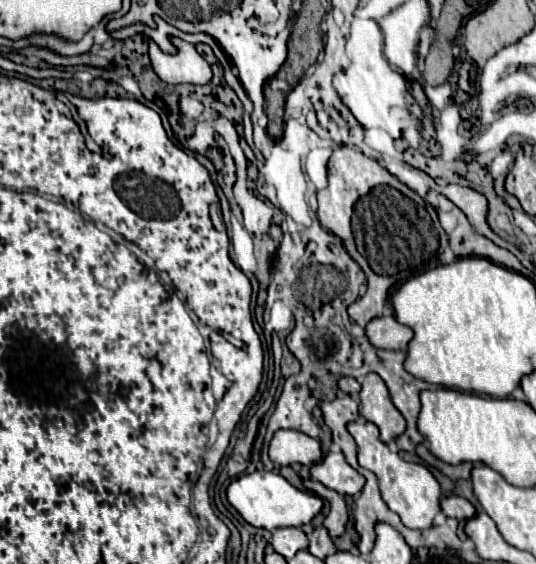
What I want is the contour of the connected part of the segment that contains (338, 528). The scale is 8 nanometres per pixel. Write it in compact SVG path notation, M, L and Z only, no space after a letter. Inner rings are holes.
M308 479L304 481L304 487L316 495L322 495L322 499L326 499L330 503L330 513L328 517L324 519L324 527L328 529L330 537L340 537L348 525L348 507L344 503L344 497L338 495L336 491L324 487L322 483L314 481L314 479Z

